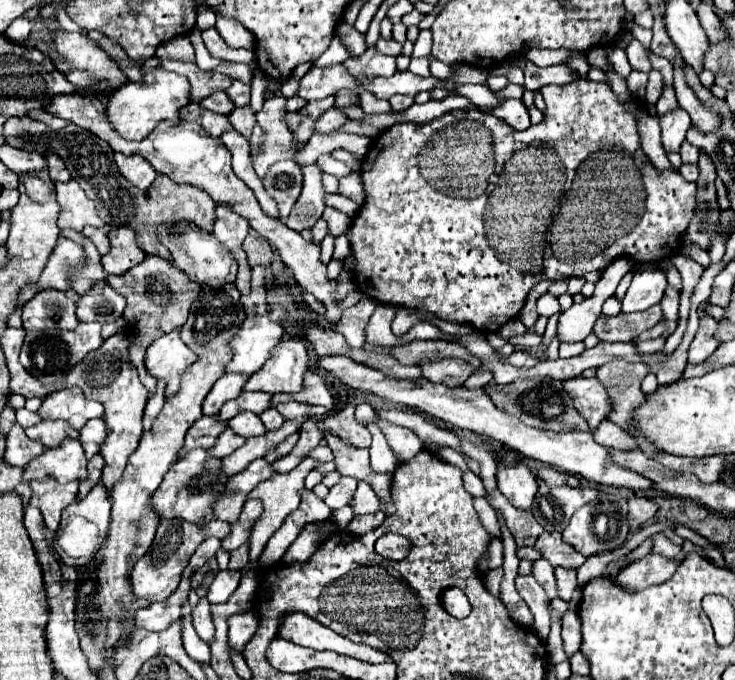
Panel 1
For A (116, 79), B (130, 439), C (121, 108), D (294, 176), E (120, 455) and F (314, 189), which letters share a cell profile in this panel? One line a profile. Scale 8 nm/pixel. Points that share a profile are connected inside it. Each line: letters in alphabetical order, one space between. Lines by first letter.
A
B E
C
D
F

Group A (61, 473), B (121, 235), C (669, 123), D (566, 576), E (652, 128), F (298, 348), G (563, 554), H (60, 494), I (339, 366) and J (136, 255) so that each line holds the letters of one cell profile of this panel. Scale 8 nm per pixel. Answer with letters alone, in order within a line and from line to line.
A
B J
C
D
E
F
G
H
I

